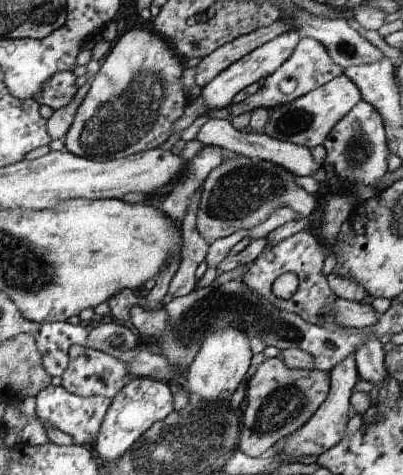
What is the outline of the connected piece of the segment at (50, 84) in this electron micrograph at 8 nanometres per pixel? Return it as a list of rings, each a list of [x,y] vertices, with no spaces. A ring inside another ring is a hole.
[[[73,72],[57,74],[44,85],[43,91],[34,99],[54,111],[63,109],[75,100],[76,93],[79,92],[76,79]]]

